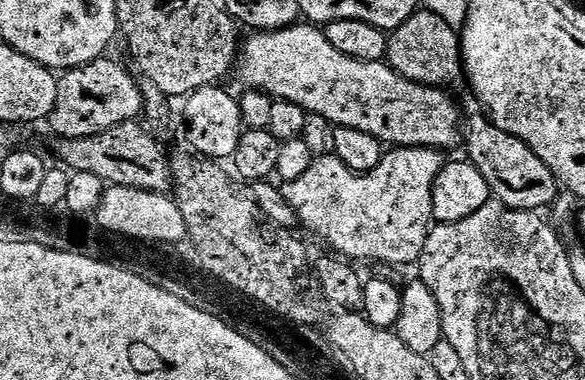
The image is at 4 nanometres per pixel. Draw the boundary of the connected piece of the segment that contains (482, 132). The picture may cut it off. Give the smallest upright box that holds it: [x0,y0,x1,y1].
[464,115,560,213]

